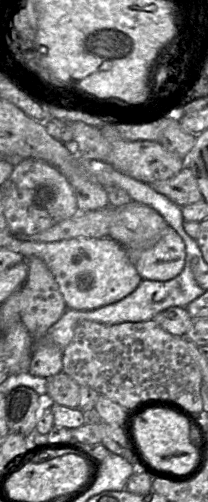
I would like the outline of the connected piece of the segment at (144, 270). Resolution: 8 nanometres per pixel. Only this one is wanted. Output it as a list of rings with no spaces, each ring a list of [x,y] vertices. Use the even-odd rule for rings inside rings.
[[[169,225],[154,246],[145,250],[127,249],[127,254],[142,280],[169,281],[182,272],[186,262],[185,243]]]

